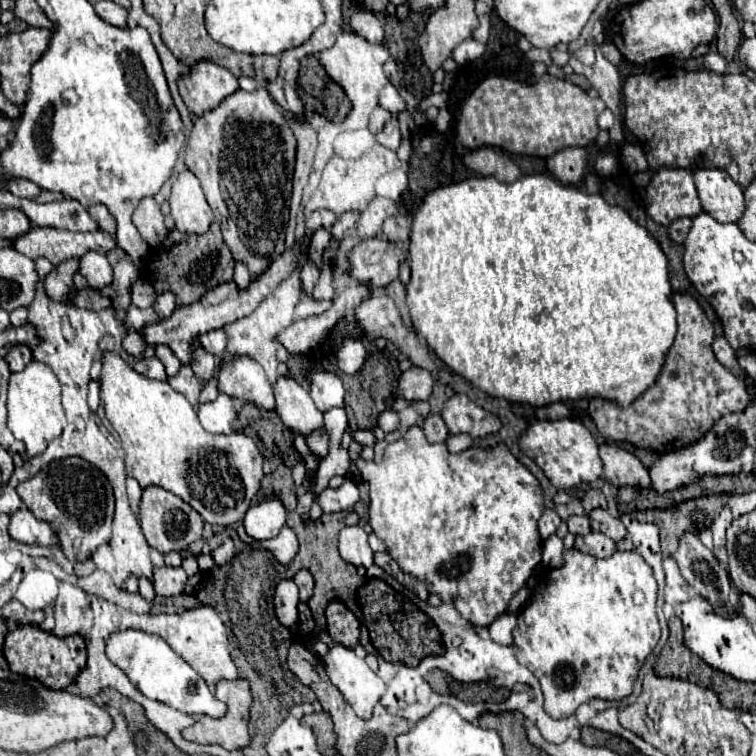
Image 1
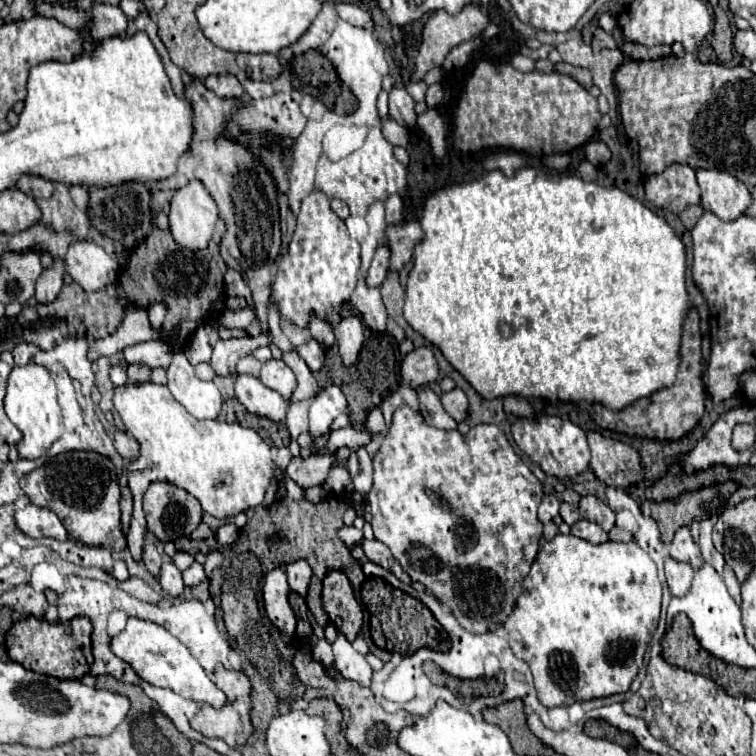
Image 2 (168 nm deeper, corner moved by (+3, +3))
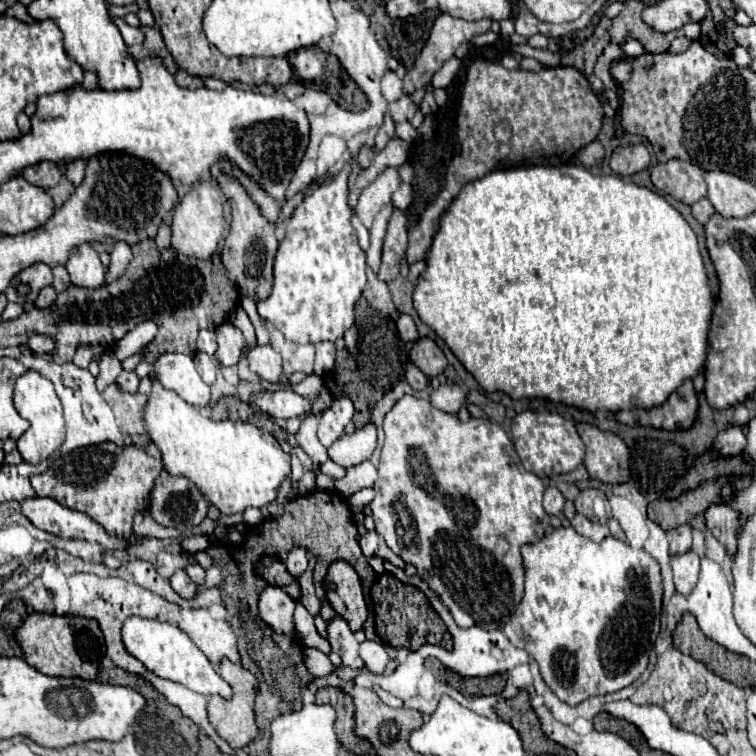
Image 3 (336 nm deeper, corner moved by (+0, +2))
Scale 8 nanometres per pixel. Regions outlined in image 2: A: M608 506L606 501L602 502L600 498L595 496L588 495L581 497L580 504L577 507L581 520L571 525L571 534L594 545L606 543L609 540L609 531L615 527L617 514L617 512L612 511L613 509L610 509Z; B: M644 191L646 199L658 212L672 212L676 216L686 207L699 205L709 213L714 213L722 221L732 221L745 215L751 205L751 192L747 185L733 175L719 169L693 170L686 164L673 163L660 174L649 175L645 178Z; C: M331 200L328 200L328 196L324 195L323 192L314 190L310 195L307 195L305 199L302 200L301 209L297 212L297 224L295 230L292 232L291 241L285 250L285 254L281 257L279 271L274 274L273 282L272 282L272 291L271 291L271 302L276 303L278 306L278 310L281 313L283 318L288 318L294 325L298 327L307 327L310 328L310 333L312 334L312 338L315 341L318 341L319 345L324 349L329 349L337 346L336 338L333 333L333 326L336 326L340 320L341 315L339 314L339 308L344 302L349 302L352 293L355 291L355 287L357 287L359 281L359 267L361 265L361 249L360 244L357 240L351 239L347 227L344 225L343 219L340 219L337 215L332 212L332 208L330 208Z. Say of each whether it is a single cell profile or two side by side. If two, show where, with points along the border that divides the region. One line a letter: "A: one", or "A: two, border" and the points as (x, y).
A: two, border (581, 518), (586, 518), (599, 524), (608, 532)
B: two, border (695, 170), (694, 175), (700, 189), (701, 203)
C: two, border (308, 325), (310, 315), (314, 313), (332, 326)

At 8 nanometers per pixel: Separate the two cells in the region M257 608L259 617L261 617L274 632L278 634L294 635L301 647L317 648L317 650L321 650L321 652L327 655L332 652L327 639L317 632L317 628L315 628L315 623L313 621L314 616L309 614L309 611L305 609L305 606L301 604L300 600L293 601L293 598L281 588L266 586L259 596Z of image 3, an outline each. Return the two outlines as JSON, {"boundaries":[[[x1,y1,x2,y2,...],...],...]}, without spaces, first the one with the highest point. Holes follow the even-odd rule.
{"boundaries":[[[266,586,257,601,258,615,278,634,294,635,293,598,276,586]],[[300,600,294,601,294,637,296,637,296,641,300,643,301,647,317,648,317,650,329,655,332,652,331,646,327,639,317,632,313,621,314,616,309,614]]]}

